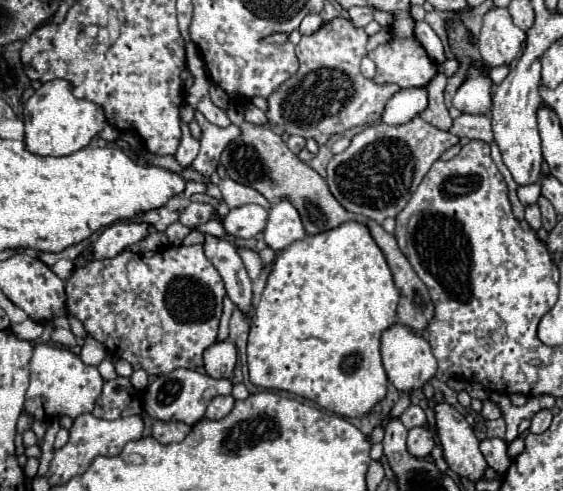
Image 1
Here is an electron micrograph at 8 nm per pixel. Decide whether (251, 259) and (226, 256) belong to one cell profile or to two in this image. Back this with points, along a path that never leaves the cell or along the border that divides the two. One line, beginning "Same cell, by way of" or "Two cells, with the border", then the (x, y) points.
Two cells, with the border (235, 247), (253, 282)

